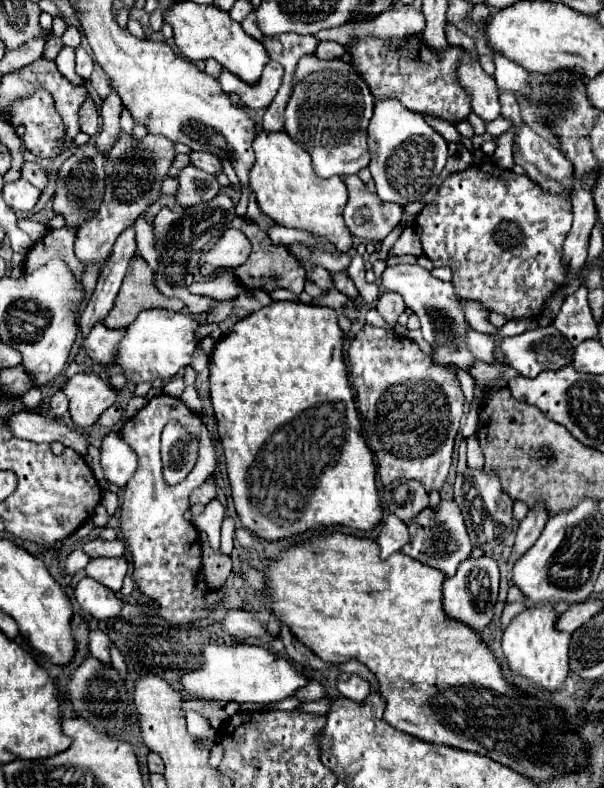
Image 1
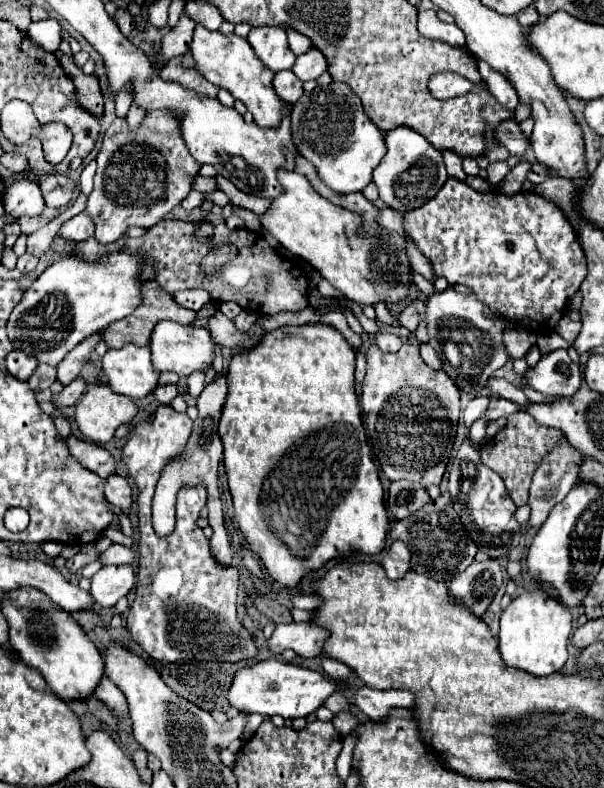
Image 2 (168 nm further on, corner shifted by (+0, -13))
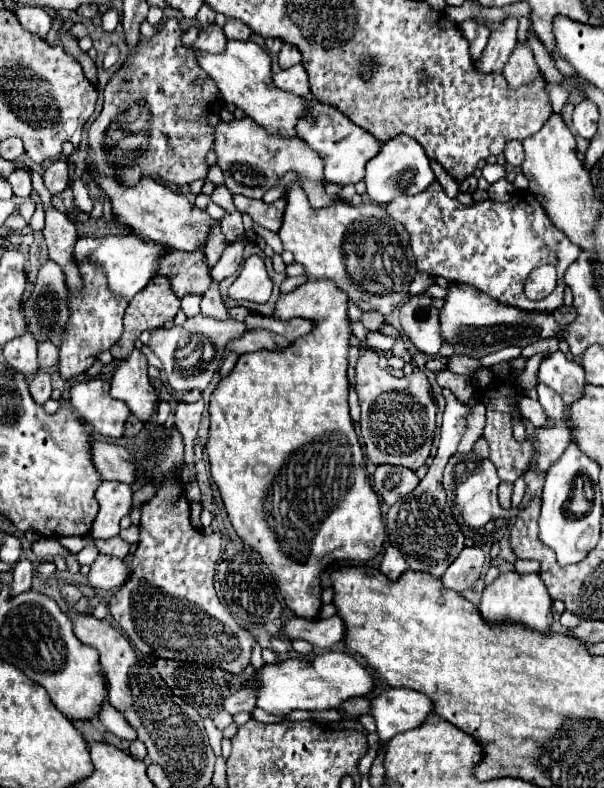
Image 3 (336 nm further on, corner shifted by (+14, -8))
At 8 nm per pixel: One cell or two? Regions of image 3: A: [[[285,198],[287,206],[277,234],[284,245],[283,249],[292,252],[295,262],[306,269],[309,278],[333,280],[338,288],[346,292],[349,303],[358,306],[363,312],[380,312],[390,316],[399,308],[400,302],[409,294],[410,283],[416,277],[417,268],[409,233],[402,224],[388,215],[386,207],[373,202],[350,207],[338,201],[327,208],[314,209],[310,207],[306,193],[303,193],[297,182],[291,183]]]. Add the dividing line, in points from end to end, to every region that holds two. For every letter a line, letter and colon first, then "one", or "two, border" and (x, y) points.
A: one

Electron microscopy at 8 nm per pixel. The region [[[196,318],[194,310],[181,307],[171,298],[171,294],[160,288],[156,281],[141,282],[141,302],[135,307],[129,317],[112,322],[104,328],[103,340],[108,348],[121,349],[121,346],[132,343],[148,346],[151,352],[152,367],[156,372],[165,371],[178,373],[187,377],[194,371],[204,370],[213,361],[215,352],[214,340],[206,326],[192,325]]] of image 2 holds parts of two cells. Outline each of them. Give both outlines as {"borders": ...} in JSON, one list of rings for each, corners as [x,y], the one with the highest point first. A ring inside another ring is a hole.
{"borders":[[[[148,280],[141,282],[141,302],[135,307],[129,317],[112,322],[111,325],[104,328],[103,340],[108,348],[121,349],[121,346],[132,343],[139,347],[147,346],[149,343],[149,334],[152,334],[154,327],[162,320],[176,321],[180,325],[190,325],[196,318],[194,310],[181,307],[171,298],[171,294],[160,288],[156,281]]],[[[162,320],[149,334],[149,352],[151,352],[152,367],[156,372],[165,371],[178,373],[178,376],[187,377],[194,371],[204,370],[213,361],[215,352],[214,340],[207,331],[206,326],[180,325],[176,321]]]]}

